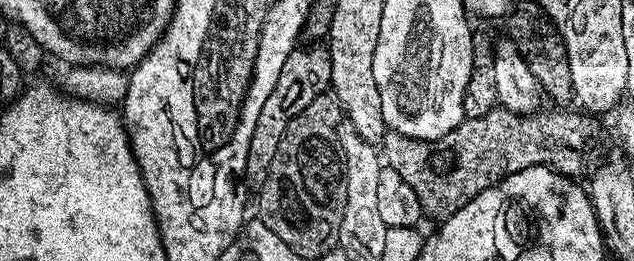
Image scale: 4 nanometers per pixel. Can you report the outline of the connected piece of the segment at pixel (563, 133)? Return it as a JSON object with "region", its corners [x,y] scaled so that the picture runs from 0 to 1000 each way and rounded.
{"region":[[[779,414],[767,429],[767,444],[733,452],[722,490],[683,544],[612,506],[603,548],[604,617],[653,720],[664,808],[686,843],[716,828],[716,812],[741,782],[748,751],[830,644],[868,636],[882,667],[909,674],[921,636],[921,586],[909,467],[896,467],[896,452],[871,452],[871,414],[842,437],[812,437]]]}

